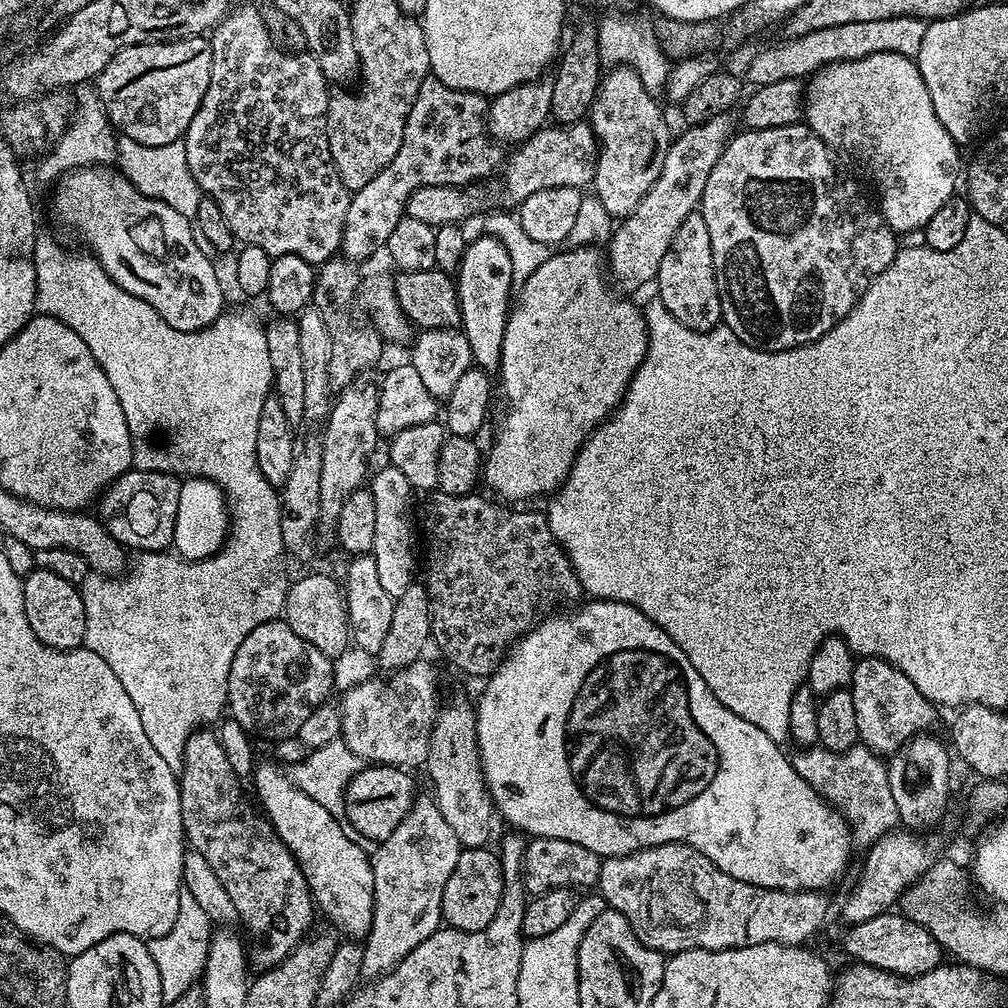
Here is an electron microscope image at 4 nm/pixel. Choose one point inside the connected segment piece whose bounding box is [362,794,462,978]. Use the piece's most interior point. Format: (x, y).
(411, 868)

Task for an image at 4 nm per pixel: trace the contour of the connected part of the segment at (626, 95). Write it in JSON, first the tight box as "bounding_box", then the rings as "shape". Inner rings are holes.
{"bounding_box":[590,66,670,218],"shape":[[[616,66],[612,72],[599,81],[595,99],[590,109],[590,123],[598,141],[598,155],[596,157],[596,175],[594,177],[595,199],[602,202],[602,206],[614,218],[630,215],[642,202],[642,198],[658,182],[658,174],[662,174],[662,162],[666,162],[666,150],[670,143],[668,124],[656,105],[657,97],[648,92],[646,86],[639,80],[639,74],[631,66]]]}

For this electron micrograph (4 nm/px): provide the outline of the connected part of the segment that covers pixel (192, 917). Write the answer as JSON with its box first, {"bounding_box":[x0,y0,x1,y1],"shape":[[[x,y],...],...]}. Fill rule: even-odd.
{"bounding_box":[147,890,214,1005],"shape":[[[187,890],[181,891],[178,902],[178,918],[174,918],[174,926],[161,936],[153,936],[147,941],[150,958],[154,958],[154,966],[158,966],[158,982],[162,982],[161,1001],[165,1005],[182,998],[186,990],[197,987],[204,974],[204,962],[208,957],[208,942],[212,938],[214,925],[210,915],[194,900]]]}

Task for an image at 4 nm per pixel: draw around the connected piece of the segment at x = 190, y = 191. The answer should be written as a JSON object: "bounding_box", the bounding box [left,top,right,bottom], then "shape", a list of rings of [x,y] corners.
{"bounding_box":[115,139,202,218],"shape":[[[121,139],[115,150],[118,160],[120,156],[119,171],[142,194],[166,202],[166,206],[178,210],[178,214],[189,218],[195,217],[202,193],[188,169],[183,143],[168,143],[139,144],[136,140]]]}

